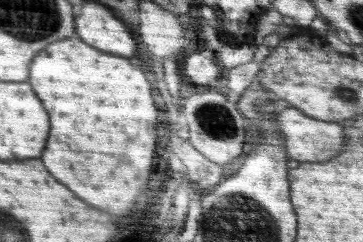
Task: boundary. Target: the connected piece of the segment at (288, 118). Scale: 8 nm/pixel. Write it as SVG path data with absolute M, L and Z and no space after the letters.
M294 107L286 108L276 114L276 122L286 138L286 154L291 160L298 160L300 163L324 162L334 158L338 150L342 152L342 148L346 148L343 124L311 118Z

